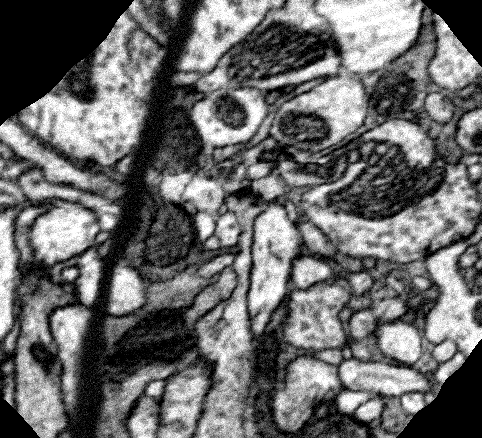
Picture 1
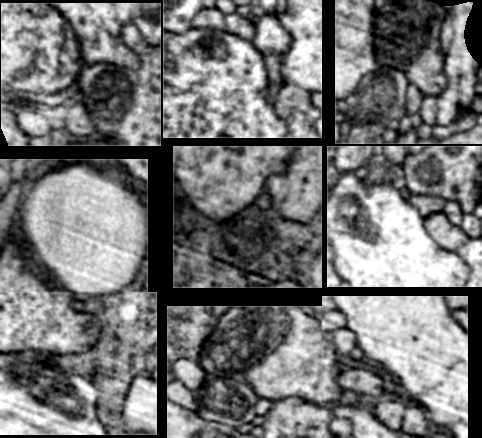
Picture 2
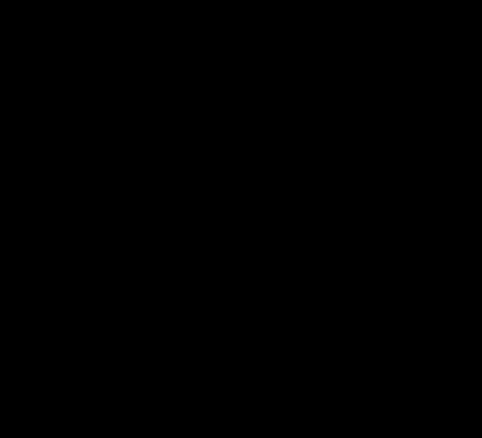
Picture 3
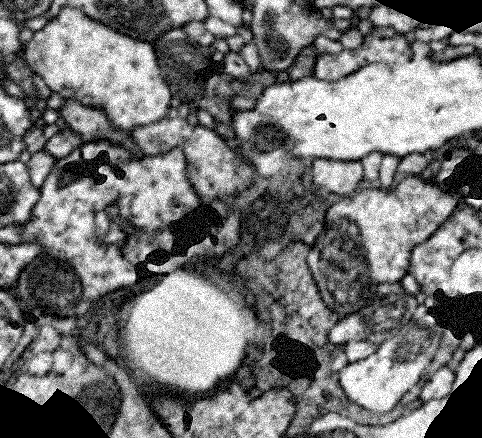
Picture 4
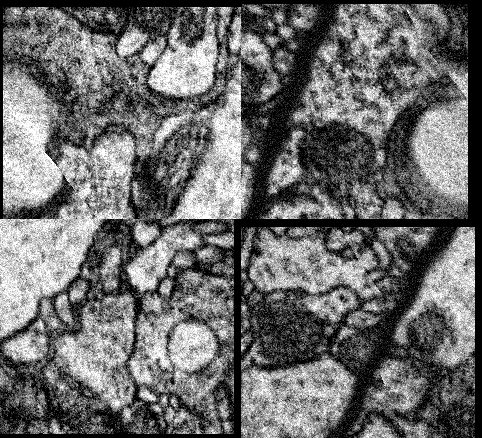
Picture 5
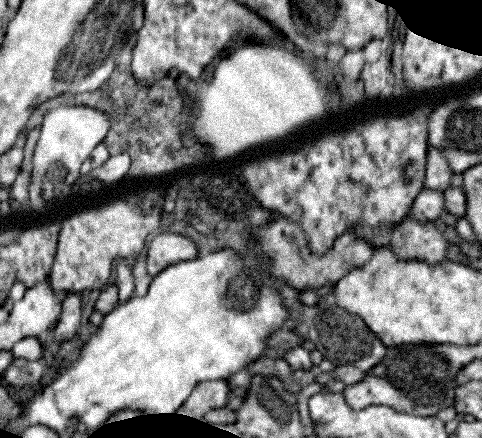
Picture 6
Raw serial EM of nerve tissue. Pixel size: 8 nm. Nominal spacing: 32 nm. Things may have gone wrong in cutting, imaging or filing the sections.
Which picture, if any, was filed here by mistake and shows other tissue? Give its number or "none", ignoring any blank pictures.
1

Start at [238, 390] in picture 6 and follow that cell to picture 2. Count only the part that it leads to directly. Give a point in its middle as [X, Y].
[428, 205]

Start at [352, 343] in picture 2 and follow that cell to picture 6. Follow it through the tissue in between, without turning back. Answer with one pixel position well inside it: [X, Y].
[107, 299]

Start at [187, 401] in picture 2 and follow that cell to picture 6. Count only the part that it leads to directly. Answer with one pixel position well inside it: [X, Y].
[97, 156]

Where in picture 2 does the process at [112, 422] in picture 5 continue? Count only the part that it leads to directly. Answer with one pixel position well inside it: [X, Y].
[280, 352]

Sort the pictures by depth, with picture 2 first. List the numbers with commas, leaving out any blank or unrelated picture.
2, 4, 5, 6

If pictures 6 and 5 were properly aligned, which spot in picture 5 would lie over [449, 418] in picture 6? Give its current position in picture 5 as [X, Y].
[251, 296]

